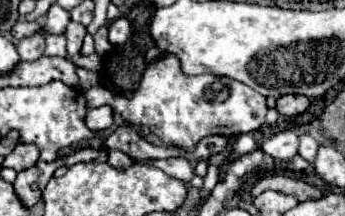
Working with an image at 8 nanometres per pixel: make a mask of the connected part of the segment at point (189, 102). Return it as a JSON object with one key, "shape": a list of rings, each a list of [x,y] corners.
{"shape":[[[163,54],[147,66],[139,88],[133,92],[131,98],[115,96],[115,100],[109,102],[109,90],[103,86],[93,86],[85,90],[83,96],[89,108],[109,104],[113,112],[121,114],[125,124],[135,128],[149,126],[151,134],[155,134],[167,146],[183,150],[195,148],[205,136],[239,136],[245,132],[253,132],[265,122],[267,114],[265,96],[257,94],[257,90],[245,86],[243,82],[217,78],[213,74],[189,78],[181,74],[181,70],[177,70],[177,58],[173,58],[171,54]]]}

